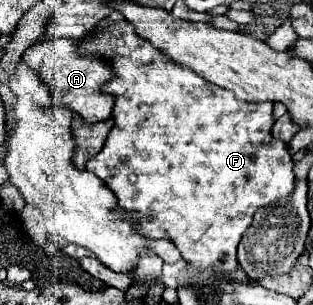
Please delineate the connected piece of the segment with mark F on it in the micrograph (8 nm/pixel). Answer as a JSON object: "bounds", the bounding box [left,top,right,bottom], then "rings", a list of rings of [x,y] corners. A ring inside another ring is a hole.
{"bounds":[80,21,294,285],"rings":[[[120,21],[120,23],[112,23],[100,31],[90,31],[86,33],[84,39],[80,39],[80,55],[100,55],[100,59],[104,59],[110,67],[112,67],[112,73],[114,77],[104,83],[100,89],[104,93],[110,93],[114,95],[116,99],[116,105],[114,105],[114,111],[112,111],[112,121],[114,121],[114,127],[112,131],[108,133],[108,139],[102,147],[102,151],[92,157],[86,167],[88,171],[92,171],[94,175],[98,175],[108,189],[112,189],[120,201],[120,207],[124,207],[126,211],[134,211],[136,213],[136,231],[140,235],[146,235],[146,237],[152,237],[152,239],[170,239],[180,255],[184,257],[186,263],[202,269],[202,275],[206,277],[206,285],[210,285],[212,279],[216,279],[216,275],[228,275],[232,273],[238,263],[236,263],[236,247],[238,247],[238,241],[242,239],[242,233],[246,227],[250,227],[252,223],[252,217],[254,213],[268,205],[268,203],[274,203],[276,199],[280,197],[288,197],[294,189],[294,173],[292,173],[292,157],[288,153],[288,147],[280,141],[280,139],[274,139],[270,135],[270,129],[274,125],[274,117],[272,117],[272,103],[244,103],[240,99],[236,99],[232,95],[232,91],[226,91],[214,83],[208,83],[206,79],[198,77],[192,69],[188,67],[182,67],[180,63],[174,63],[170,57],[166,57],[160,49],[156,49],[150,41],[142,39],[136,31],[134,31],[134,25],[128,23],[128,21]]]}

